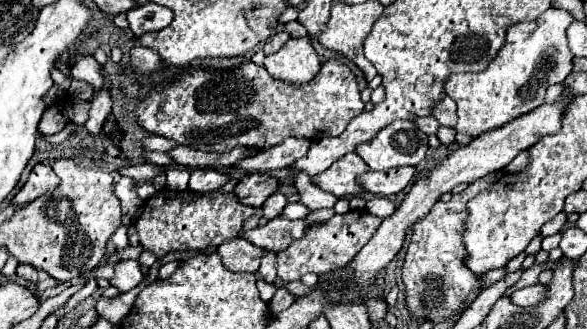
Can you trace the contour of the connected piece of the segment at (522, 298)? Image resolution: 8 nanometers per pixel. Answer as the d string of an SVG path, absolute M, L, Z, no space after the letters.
M533 284L527 288L521 288L511 294L511 302L517 306L537 306L537 302L543 302L547 294L547 286Z

